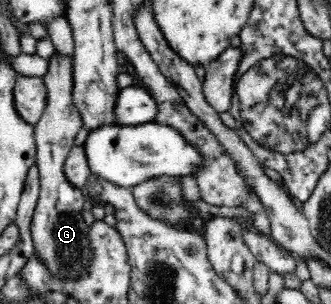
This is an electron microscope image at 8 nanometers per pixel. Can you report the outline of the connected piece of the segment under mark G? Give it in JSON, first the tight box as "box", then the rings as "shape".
{"box":[29,53,95,283],"shape":[[[56,53],[48,62],[49,71],[44,77],[47,103],[41,119],[34,125],[37,148],[36,164],[39,168],[41,191],[29,230],[34,246],[33,257],[37,258],[40,263],[47,267],[47,270],[56,281],[66,281],[67,283],[67,281],[75,281],[75,279],[83,277],[87,273],[87,269],[91,269],[92,257],[95,256],[93,248],[91,248],[91,242],[89,242],[91,227],[84,221],[83,206],[87,199],[82,190],[67,182],[65,172],[63,172],[63,165],[65,165],[65,159],[73,147],[73,141],[75,141],[79,129],[85,127],[85,125],[82,122],[80,111],[72,100],[73,62],[71,58],[62,57]]]}

